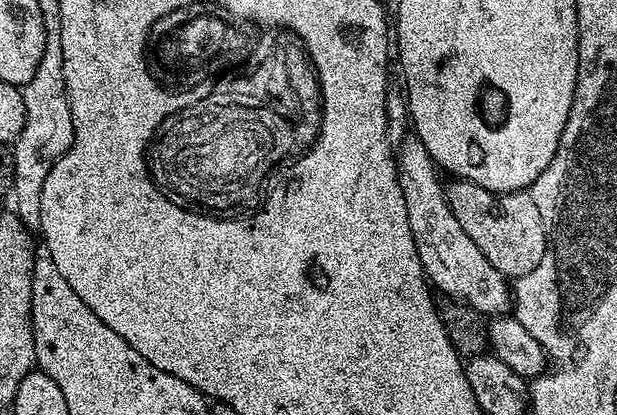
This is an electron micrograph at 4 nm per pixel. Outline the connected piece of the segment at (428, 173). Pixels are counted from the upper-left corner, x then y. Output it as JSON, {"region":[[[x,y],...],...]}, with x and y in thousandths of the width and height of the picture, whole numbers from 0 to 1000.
{"region":[[[632,207],[624,222],[624,270],[627,272],[627,320],[632,337],[652,340],[642,366],[643,434],[653,455],[653,487],[660,492],[660,542],[666,542],[666,561],[673,571],[673,600],[679,629],[689,651],[689,667],[716,713],[736,720],[741,730],[755,730],[762,745],[776,752],[783,764],[812,764],[825,740],[827,675],[783,610],[776,590],[757,571],[750,542],[731,513],[731,494],[724,494],[721,472],[723,443],[715,441],[716,424],[703,393],[699,369],[692,369],[692,349],[679,340],[674,320],[665,320],[666,289],[660,231],[648,207]]]}

